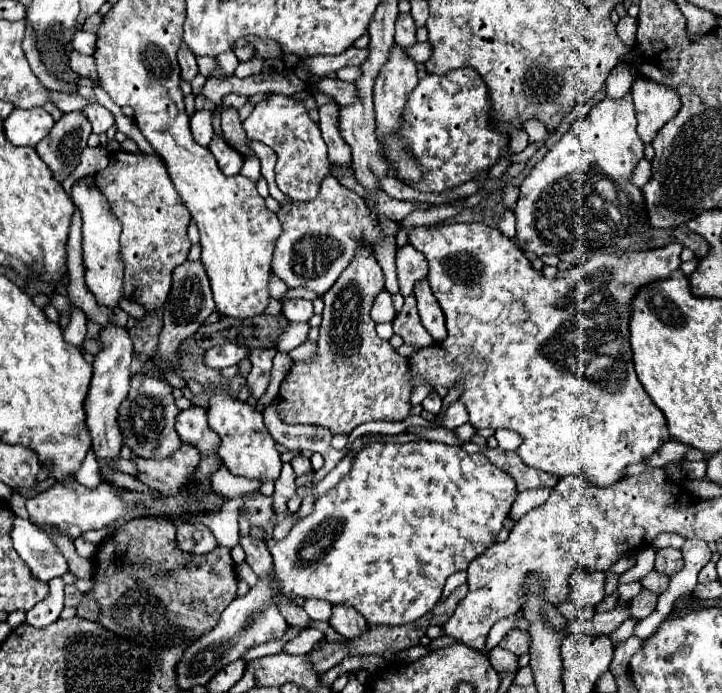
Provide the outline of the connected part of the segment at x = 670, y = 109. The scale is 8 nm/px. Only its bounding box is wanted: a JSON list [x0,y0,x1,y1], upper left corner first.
[631,79,679,143]

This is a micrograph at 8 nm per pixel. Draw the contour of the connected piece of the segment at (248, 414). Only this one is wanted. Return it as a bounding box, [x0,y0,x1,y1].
[207,389,281,483]

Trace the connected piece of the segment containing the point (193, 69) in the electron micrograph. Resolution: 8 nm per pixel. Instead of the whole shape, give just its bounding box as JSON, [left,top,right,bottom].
[179,45,199,83]

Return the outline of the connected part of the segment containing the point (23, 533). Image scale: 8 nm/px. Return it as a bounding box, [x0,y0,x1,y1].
[11,517,67,581]

